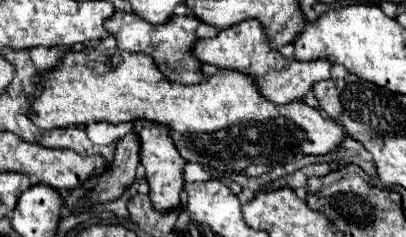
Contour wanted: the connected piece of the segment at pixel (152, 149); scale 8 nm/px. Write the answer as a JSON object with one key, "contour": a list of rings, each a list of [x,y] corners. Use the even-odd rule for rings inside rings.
{"contour":[[[134,121],[132,123],[132,133],[138,135],[140,139],[140,163],[146,169],[146,181],[150,187],[150,201],[154,205],[156,211],[170,211],[180,207],[180,193],[184,187],[184,159],[180,157],[180,153],[176,151],[172,139],[170,139],[170,131],[164,129],[164,125],[156,125],[156,123],[148,123],[148,121]]]}

